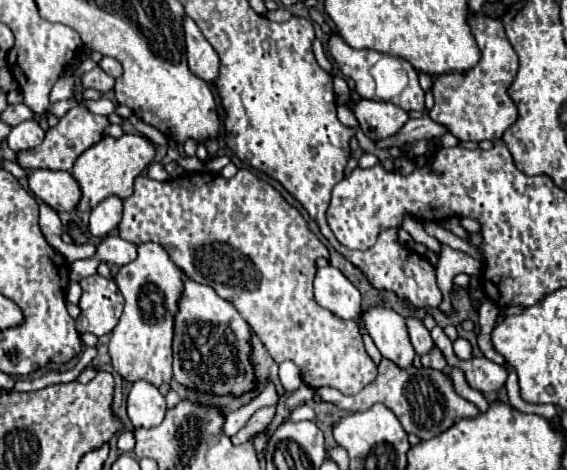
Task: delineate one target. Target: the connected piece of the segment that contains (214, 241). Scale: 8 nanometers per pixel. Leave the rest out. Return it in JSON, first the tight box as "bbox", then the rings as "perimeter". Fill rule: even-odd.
{"bbox":[118,169,376,395],"perimeter":[[[240,169],[232,179],[198,171],[194,177],[186,173],[162,183],[138,175],[134,193],[124,199],[124,217],[118,235],[134,245],[158,241],[188,279],[212,287],[238,309],[276,363],[296,363],[302,371],[302,381],[312,389],[328,385],[344,395],[356,395],[376,379],[376,363],[364,349],[356,321],[344,321],[314,301],[312,281],[316,275],[316,259],[330,257],[326,245],[310,231],[302,213],[252,171]]]}

